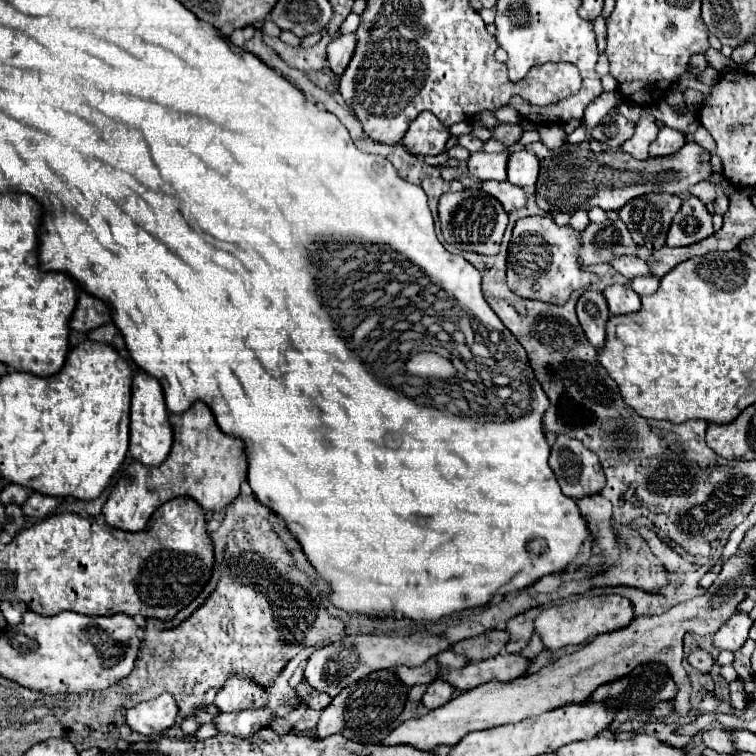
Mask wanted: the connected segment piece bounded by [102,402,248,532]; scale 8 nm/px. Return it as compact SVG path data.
M194 402L186 412L170 414L170 424L174 428L174 444L168 458L160 466L132 462L122 472L102 506L106 524L128 532L140 532L148 524L152 512L170 498L190 496L206 512L220 512L240 494L240 484L246 480L248 472L244 444L218 428L208 406L204 402Z

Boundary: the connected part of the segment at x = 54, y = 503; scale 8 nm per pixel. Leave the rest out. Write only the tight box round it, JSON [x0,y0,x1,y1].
[22,494,60,518]

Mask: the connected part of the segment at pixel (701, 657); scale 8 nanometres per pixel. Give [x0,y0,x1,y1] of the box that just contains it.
[688,650,714,672]

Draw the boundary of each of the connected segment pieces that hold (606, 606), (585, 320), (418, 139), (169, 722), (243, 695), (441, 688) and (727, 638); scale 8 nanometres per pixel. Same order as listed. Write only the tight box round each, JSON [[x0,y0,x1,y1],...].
[[534,594,634,652],[576,290,610,348],[402,112,450,156],[126,694,178,734],[216,674,268,712],[422,680,454,710],[714,612,752,652]]

